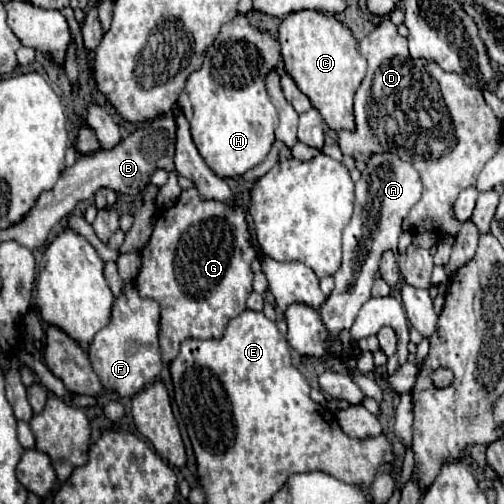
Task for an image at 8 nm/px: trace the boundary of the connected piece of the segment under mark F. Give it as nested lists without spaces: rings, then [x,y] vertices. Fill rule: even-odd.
[[[126,283],[122,293],[114,299],[110,323],[100,329],[88,347],[90,363],[100,383],[108,391],[116,391],[122,397],[134,397],[148,383],[154,383],[164,369],[158,331],[160,331],[160,303],[138,293],[134,283]]]

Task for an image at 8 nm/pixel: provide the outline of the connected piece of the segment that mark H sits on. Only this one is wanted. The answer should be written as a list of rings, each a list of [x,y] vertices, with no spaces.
[[[238,13],[232,21],[220,27],[214,43],[204,53],[202,69],[190,73],[184,91],[180,93],[178,105],[182,107],[186,119],[190,121],[192,139],[198,147],[206,165],[218,177],[240,177],[254,165],[262,163],[272,149],[274,129],[278,127],[279,116],[266,87],[266,77],[282,63],[280,43],[268,31],[262,31],[250,23],[250,19]]]

